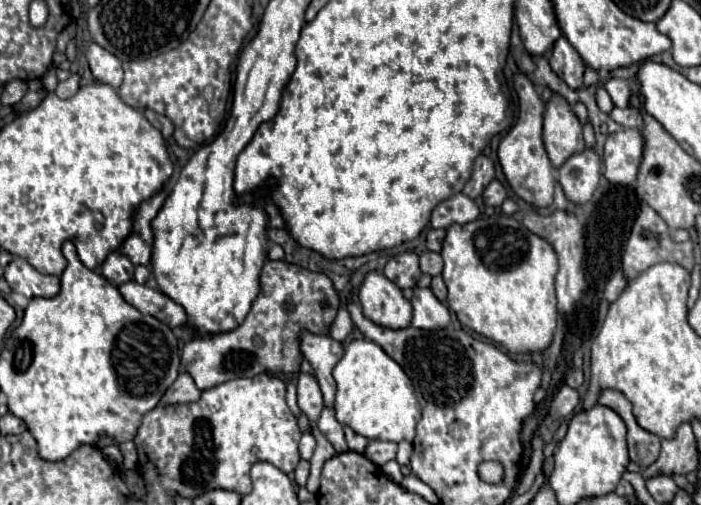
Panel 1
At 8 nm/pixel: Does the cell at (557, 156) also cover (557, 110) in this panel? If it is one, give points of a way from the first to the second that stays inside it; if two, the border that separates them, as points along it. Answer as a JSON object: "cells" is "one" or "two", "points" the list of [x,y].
{"cells":"one","points":[[552,149],[547,136]]}

